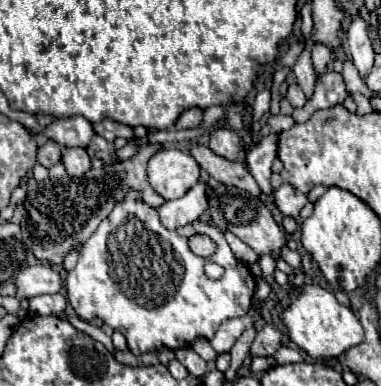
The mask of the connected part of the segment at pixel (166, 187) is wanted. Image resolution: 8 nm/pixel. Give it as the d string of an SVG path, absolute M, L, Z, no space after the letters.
M164 148L148 162L148 182L164 200L184 196L198 182L198 178L198 162L190 154L176 148Z

